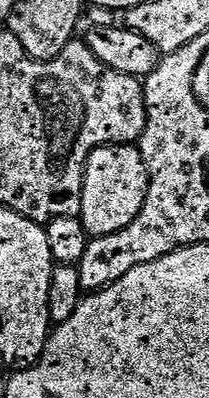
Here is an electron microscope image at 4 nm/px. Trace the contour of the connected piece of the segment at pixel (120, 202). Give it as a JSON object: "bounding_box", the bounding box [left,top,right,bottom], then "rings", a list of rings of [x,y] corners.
{"bounding_box":[80,144,148,238],"rings":[[[135,144],[99,145],[84,160],[82,180],[80,183],[80,222],[89,238],[105,237],[114,231],[122,231],[136,218],[144,205],[144,192],[148,189],[148,172],[139,148]]]}

